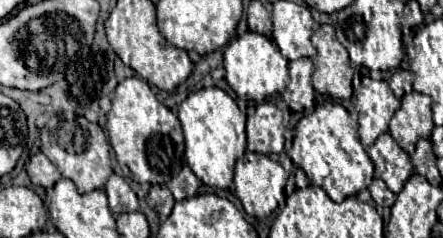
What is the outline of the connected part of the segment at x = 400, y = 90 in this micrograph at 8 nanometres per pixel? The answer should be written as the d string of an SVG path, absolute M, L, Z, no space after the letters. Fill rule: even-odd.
M399 69L389 77L389 87L397 95L397 99L401 99L405 93L411 91L411 83L413 83L413 75L405 69Z

